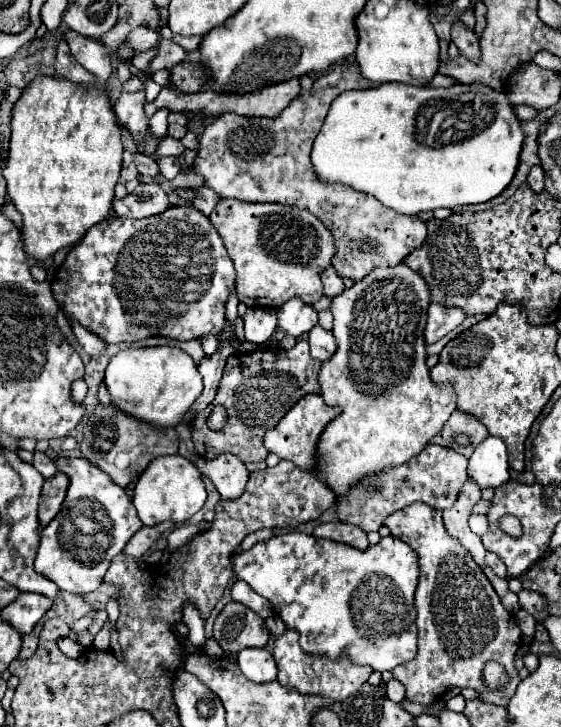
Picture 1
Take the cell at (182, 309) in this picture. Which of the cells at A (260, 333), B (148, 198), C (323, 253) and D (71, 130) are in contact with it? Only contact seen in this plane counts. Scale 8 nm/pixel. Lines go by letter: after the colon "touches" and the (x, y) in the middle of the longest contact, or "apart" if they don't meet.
A: apart
B: touches (143, 217)
C: touches (226, 250)
D: touches (89, 229)

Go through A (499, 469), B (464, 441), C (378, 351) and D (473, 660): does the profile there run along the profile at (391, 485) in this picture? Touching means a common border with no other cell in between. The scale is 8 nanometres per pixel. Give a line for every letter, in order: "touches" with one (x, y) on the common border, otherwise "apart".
A: touches (466, 469)
B: touches (450, 449)
C: touches (382, 471)
D: touches (409, 505)

